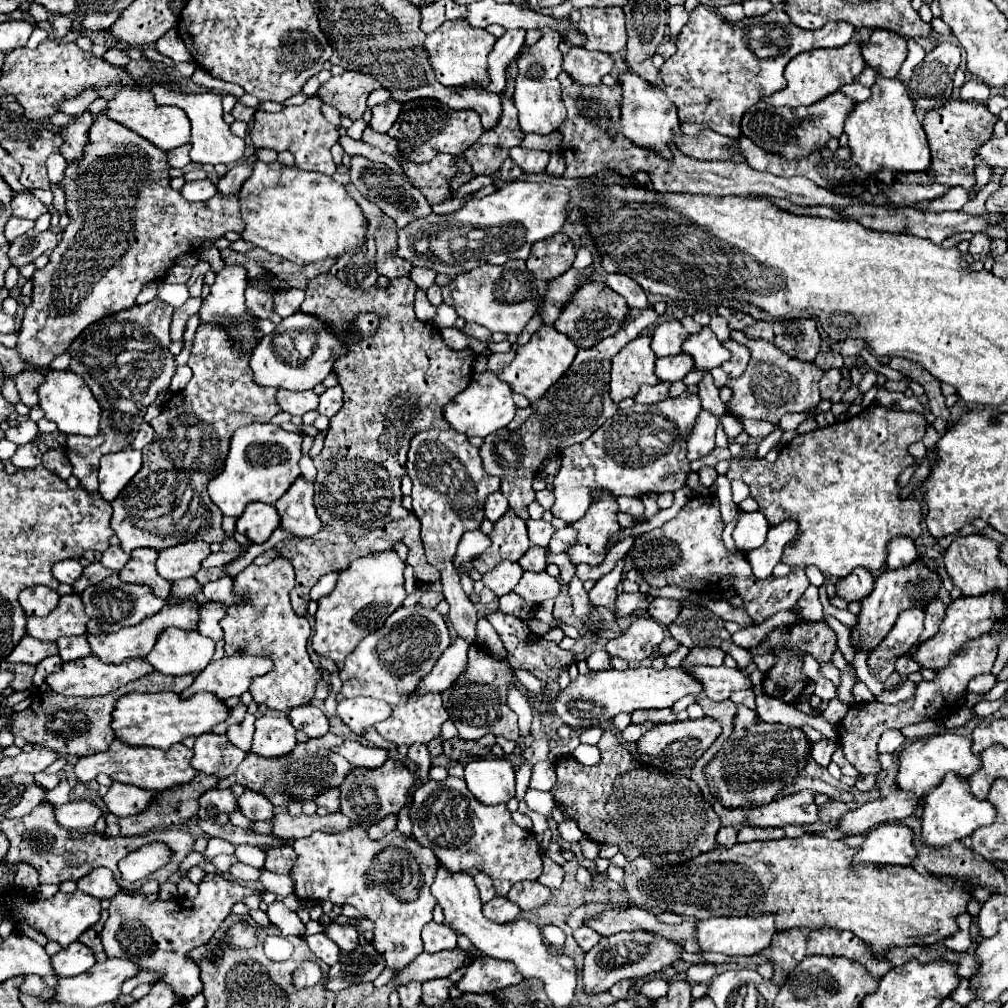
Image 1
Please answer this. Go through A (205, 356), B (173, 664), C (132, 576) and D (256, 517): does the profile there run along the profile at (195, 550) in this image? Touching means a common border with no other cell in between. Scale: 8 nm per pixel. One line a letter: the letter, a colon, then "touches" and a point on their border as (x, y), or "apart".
A: touches (185, 542)
B: apart
C: touches (158, 572)
D: apart

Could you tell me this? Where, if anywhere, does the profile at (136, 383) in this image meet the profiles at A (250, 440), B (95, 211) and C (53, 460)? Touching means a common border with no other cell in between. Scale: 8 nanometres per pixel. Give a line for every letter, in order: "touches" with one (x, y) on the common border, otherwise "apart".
A: apart
B: touches (111, 314)
C: touches (68, 460)

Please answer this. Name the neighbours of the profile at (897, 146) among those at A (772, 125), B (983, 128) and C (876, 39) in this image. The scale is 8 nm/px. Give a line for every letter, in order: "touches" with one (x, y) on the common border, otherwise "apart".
A: touches (848, 116)
B: touches (929, 151)
C: touches (887, 77)

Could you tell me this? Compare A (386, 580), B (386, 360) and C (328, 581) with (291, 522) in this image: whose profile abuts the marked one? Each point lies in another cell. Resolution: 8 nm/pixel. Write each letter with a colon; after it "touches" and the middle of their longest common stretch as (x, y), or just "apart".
A: apart
B: touches (316, 514)
C: apart

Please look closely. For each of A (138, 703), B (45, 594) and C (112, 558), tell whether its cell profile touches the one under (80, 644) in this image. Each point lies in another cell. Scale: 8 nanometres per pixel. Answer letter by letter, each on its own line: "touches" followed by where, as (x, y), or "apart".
A: apart
B: apart
C: apart

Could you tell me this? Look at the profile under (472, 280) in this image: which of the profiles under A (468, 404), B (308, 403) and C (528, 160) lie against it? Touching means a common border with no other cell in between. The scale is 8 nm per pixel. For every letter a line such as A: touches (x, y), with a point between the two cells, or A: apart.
A: apart
B: apart
C: apart

